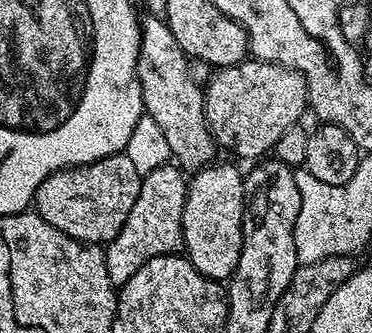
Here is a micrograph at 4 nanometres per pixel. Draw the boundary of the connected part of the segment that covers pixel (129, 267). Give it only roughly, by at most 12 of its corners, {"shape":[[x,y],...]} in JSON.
{"shape":[[175,164],[140,178],[104,249],[110,283],[184,247],[188,181]]}

